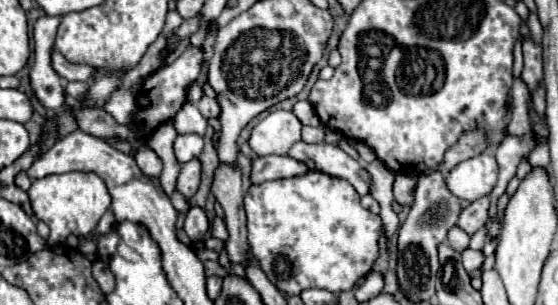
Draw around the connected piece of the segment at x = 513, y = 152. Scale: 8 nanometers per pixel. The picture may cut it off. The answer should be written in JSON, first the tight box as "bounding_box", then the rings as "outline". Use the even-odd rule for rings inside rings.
{"bounding_box":[489,136,535,218],"outline":[[[507,136],[497,148],[495,148],[495,158],[499,162],[499,180],[495,190],[489,194],[491,196],[491,210],[489,216],[493,218],[495,214],[495,206],[497,206],[497,198],[505,192],[509,180],[515,176],[519,162],[531,154],[531,150],[535,148],[535,138],[533,136]]]}

